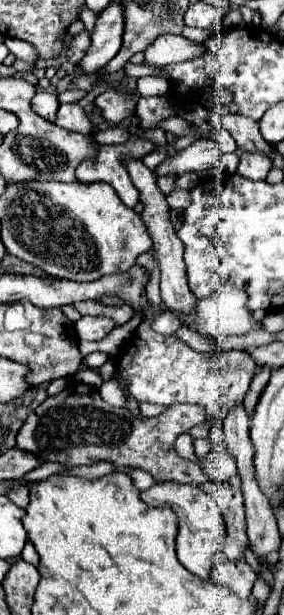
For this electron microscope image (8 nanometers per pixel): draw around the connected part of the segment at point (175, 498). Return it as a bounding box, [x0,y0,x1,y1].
[140,481,226,579]

